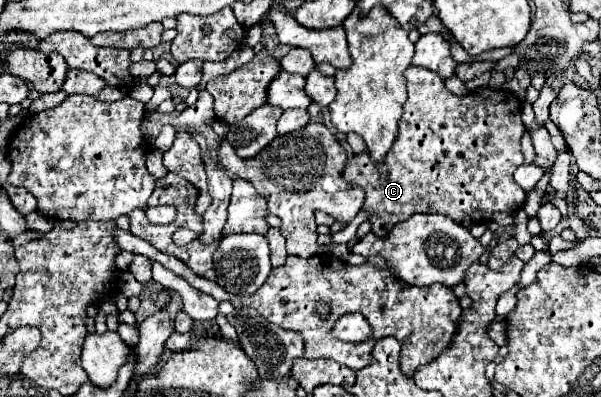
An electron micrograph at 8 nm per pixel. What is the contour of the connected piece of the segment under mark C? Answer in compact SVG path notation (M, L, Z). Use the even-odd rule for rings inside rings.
M410 66L404 76L408 82L408 100L400 120L400 136L388 154L388 164L384 164L384 168L376 168L368 160L368 154L362 152L354 156L344 170L344 180L358 184L366 194L362 210L368 212L372 232L384 238L396 224L406 222L414 212L442 214L454 222L470 220L478 224L488 224L496 212L518 212L526 200L526 192L512 178L514 170L524 164L520 138L526 128L520 118L522 102L518 96L514 92L494 88L482 88L470 92L468 96L456 96L448 92L440 76L416 66Z

